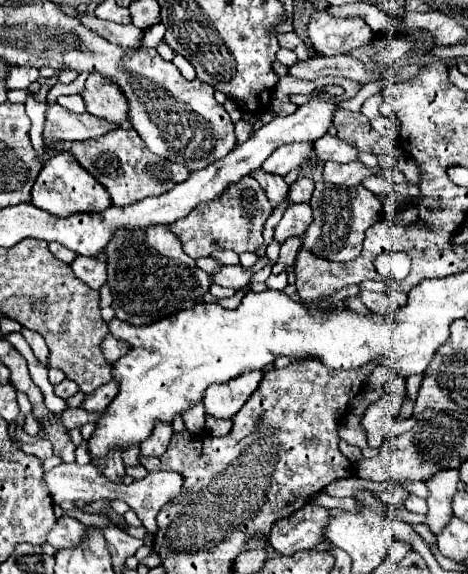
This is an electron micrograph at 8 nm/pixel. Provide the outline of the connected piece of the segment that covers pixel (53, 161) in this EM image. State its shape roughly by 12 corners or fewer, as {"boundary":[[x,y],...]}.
{"boundary":[[69,151],[55,153],[31,191],[55,217],[111,207],[109,191]]}

